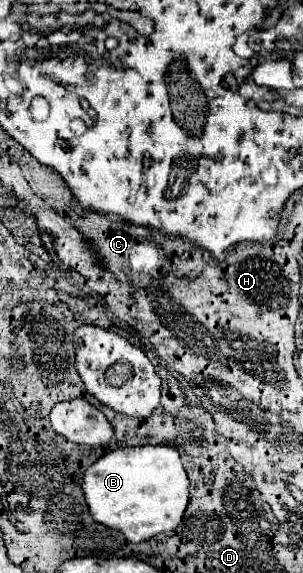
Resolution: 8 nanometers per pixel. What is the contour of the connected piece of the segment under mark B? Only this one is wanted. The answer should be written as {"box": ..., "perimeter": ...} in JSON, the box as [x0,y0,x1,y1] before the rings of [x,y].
{"box":[81,446,189,542],"perimeter":[[[173,446],[117,448],[95,460],[83,474],[81,490],[95,522],[123,532],[129,542],[143,542],[179,526],[189,504],[189,478]]]}

